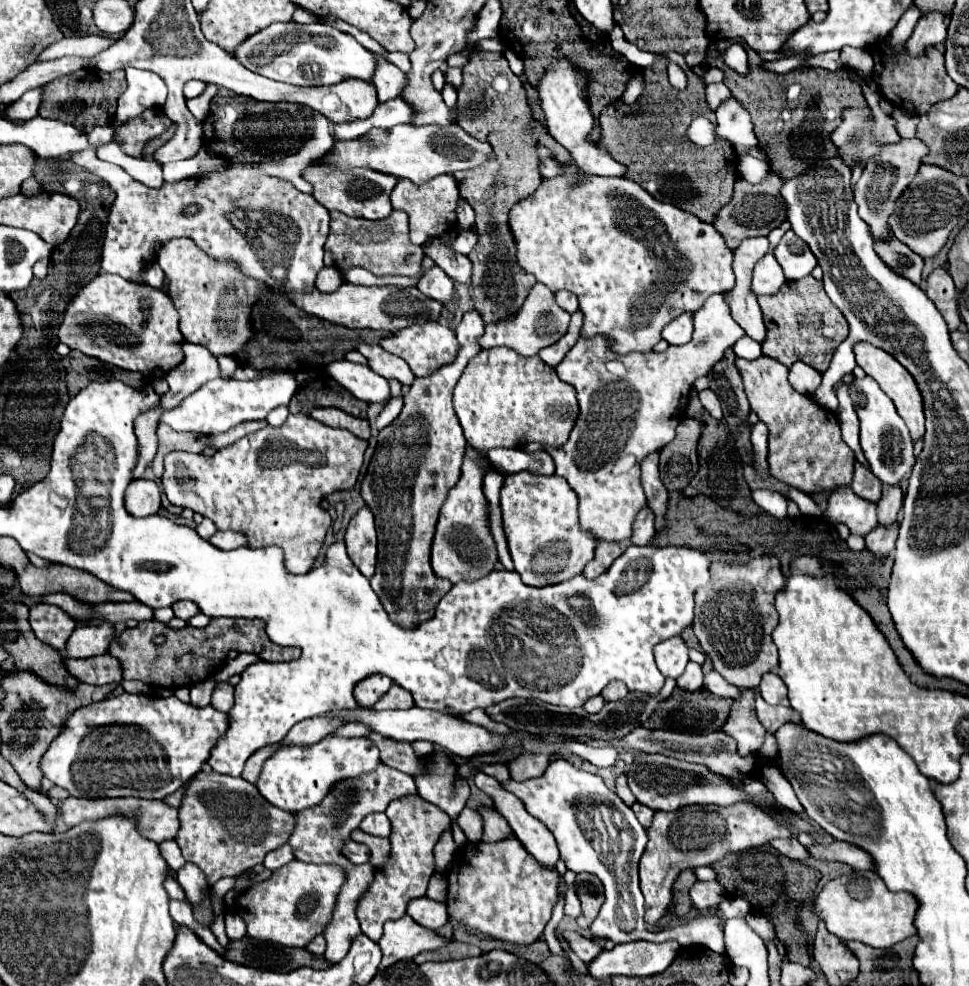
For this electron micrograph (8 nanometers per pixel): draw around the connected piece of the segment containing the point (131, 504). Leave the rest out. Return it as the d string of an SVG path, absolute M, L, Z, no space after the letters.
M148 479L130 481L124 493L124 507L134 517L148 517L160 509L160 487Z

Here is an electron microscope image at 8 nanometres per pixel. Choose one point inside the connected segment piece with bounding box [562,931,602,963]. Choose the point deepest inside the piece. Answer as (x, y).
(586, 949)

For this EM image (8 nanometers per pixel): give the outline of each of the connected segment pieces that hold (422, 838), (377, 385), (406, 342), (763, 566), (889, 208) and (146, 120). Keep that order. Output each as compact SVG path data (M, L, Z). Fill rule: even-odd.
M418 795L410 799L396 799L384 813L392 823L392 833L388 837L390 857L382 867L374 869L374 879L366 893L360 897L356 909L360 929L372 941L378 941L382 937L382 927L388 919L404 917L408 903L426 893L428 879L436 869L432 849L438 843L440 835L450 829L450 817Z
M342 359L326 366L326 372L359 400L380 405L386 405L390 401L390 387L386 379L374 375L368 365Z
M430 321L430 323L422 323L422 325L412 325L412 327L406 327L406 329L400 329L396 333L392 333L390 337L384 337L380 341L380 345L390 351L392 355L398 355L402 357L412 373L416 377L428 377L432 375L436 369L440 369L442 365L448 365L456 359L458 355L458 341L456 341L456 335L452 329L436 323L436 321Z
M756 557L748 565L711 563L708 585L696 591L694 635L714 669L738 689L756 689L762 675L778 667L772 631L778 623L774 597L786 587L776 557Z
M900 139L894 145L884 145L884 149L878 155L874 155L870 163L866 163L862 177L858 179L854 187L854 201L858 203L858 213L868 223L872 237L890 239L892 229L888 225L888 217L894 213L896 199L916 177L922 157L926 153L928 153L928 147L920 139Z
M162 109L144 111L138 119L132 119L126 127L122 127L118 143L124 149L124 153L128 153L132 157L142 157L144 143L152 137L162 135L170 125L172 123L170 123L170 119L166 119Z

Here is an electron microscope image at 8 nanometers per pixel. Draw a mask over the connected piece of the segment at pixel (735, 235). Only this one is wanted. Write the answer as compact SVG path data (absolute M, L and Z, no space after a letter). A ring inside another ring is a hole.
M770 173L762 183L758 185L750 185L744 179L736 181L734 187L734 195L730 199L730 203L726 203L716 219L714 219L714 229L724 237L726 245L730 249L736 249L740 245L742 239L748 237L762 237L768 235L768 231L772 231L774 227L778 227L784 217L786 217L786 209L782 207L782 197L780 197L780 187L782 187L782 179L776 173Z

